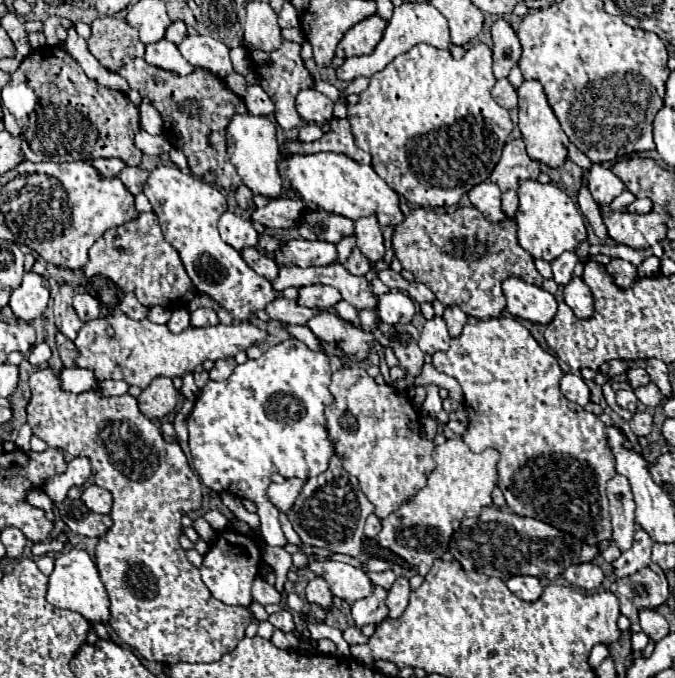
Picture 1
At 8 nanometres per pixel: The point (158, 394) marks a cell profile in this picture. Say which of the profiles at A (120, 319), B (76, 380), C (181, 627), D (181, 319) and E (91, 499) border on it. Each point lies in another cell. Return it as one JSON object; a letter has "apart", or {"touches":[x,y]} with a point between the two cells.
{"A":{"touches":[156,377]},"B":"apart","C":{"touches":[143,413]},"D":"apart","E":"apart"}

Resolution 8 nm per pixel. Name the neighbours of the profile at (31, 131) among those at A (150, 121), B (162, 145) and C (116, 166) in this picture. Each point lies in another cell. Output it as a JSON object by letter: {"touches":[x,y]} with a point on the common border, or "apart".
{"A":{"touches":[139,116]},"B":{"touches":[135,144]},"C":{"touches":[111,157]}}

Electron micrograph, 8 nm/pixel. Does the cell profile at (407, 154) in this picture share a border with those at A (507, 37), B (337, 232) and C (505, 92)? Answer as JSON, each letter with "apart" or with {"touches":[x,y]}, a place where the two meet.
{"A":{"touches":[492,63]},"B":"apart","C":{"touches":[494,99]}}

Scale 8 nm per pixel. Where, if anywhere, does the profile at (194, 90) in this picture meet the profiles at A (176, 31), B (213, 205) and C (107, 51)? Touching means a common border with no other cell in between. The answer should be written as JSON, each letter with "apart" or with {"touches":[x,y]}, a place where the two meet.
{"A":"apart","B":{"touches":[207,182]},"C":{"touches":[129,62]}}

